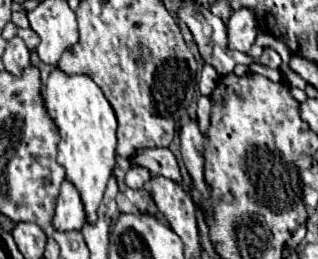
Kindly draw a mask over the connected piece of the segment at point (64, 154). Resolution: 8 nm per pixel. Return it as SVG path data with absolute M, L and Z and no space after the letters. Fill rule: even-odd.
M53 69L45 83L45 107L59 129L59 153L57 161L67 171L67 181L75 185L81 195L87 221L95 221L99 201L103 199L107 181L115 167L115 147L117 147L117 119L113 107L105 99L103 91L87 75L65 75Z

